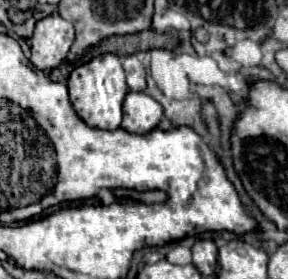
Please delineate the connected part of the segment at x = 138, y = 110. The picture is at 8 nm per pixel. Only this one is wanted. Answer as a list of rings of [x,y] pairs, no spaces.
[[[128,92],[122,108],[122,128],[132,134],[146,134],[154,130],[164,114],[162,106],[146,92]]]

